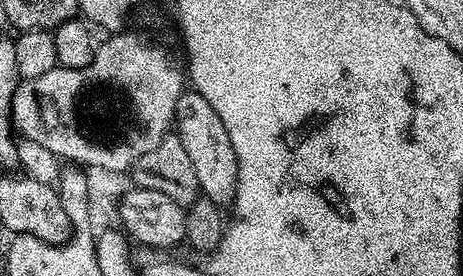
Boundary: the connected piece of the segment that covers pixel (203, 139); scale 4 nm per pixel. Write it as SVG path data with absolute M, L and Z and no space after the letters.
M188 89L182 93L176 103L174 121L177 137L187 150L187 156L191 158L192 169L196 172L199 192L218 206L229 206L237 191L238 162L223 119L217 116L212 105L208 104L202 94Z

